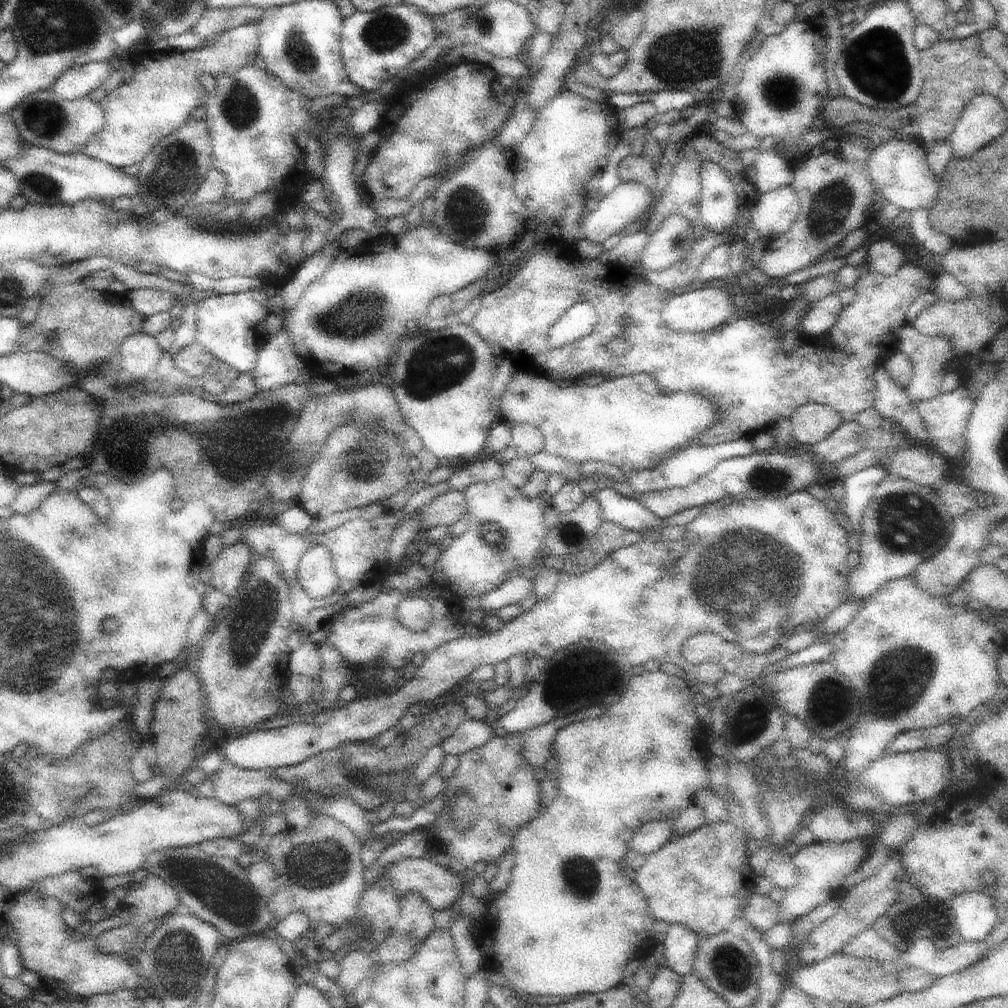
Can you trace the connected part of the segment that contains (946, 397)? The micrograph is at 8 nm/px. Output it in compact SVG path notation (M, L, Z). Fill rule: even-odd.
M971 382L967 384L961 384L957 386L951 394L941 394L941 396L935 396L931 400L923 400L917 404L917 414L919 418L923 420L925 424L925 430L927 430L927 436L931 440L931 446L947 460L951 458L953 462L963 454L965 450L965 422L967 418L971 416L971 408L975 406L975 400L973 398L973 390L971 390Z

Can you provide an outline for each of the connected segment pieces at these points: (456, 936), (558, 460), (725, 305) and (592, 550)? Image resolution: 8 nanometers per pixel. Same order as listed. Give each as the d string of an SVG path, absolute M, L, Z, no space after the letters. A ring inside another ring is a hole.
M459 916L449 932L451 932L451 938L453 938L453 946L455 946L455 952L457 952L457 958L459 958L459 964L463 968L463 974L467 976L467 980L485 968L485 962L483 962L483 950L479 950L479 944L471 938L469 934L469 926L471 922L475 922L471 916Z
M539 450L537 454L531 454L531 456L525 456L529 462L533 462L533 466L541 472L545 472L547 476L555 474L555 476L563 476L563 480L569 482L581 482L585 480L585 474L581 472L581 464L577 464L575 460L569 460L565 456L553 456L553 454L547 454L545 450Z
M703 286L699 290L685 290L679 294L669 294L667 302L661 306L661 318L665 326L669 326L675 332L707 332L713 328L719 328L723 324L729 324L735 318L735 306L733 300L721 290L721 288L711 288Z
M603 520L601 526L597 528L597 532L591 536L585 552L575 554L573 558L571 558L571 554L567 554L563 558L563 568L565 568L565 572L579 576L579 574L595 568L613 550L637 544L639 540L641 540L641 534L637 534L633 530L627 530L619 524Z

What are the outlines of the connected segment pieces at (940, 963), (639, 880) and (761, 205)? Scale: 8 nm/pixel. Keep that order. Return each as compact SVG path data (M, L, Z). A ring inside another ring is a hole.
M919 938L897 958L897 968L917 968L931 972L935 978L951 976L981 960L991 948L985 942L959 940L955 946L939 950L933 942Z
M733 820L727 822L703 822L699 828L685 832L685 836L677 836L675 840L667 840L663 848L645 856L643 864L635 870L635 884L641 896L651 910L655 920L671 924L685 924L699 940L711 938L721 932L737 928L743 920L743 912L751 894L755 894L757 876L751 870L751 858L747 854L747 838L739 824Z
M779 186L765 194L757 192L751 202L751 226L755 226L761 242L783 234L799 216L799 200L791 186Z

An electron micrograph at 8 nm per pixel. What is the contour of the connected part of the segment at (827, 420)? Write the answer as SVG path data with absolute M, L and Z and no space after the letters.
M803 404L791 414L791 438L799 444L813 446L835 432L843 420L837 410L823 404Z

